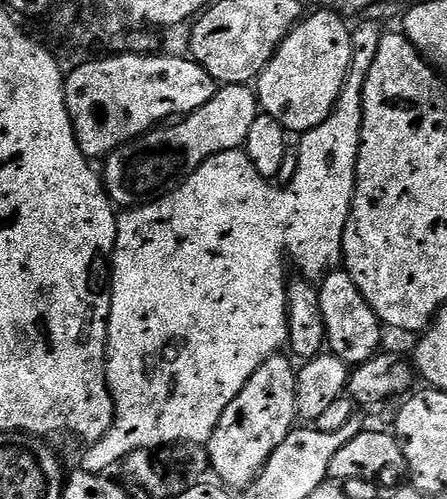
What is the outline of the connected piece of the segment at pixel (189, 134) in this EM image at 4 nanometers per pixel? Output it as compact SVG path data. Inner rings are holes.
M226 85L217 88L214 99L206 107L196 109L187 117L181 117L152 129L143 137L115 149L103 162L102 180L104 190L113 206L121 210L150 205L168 197L214 155L222 151L239 149L247 137L253 136L256 122L261 114L258 93L247 85Z

